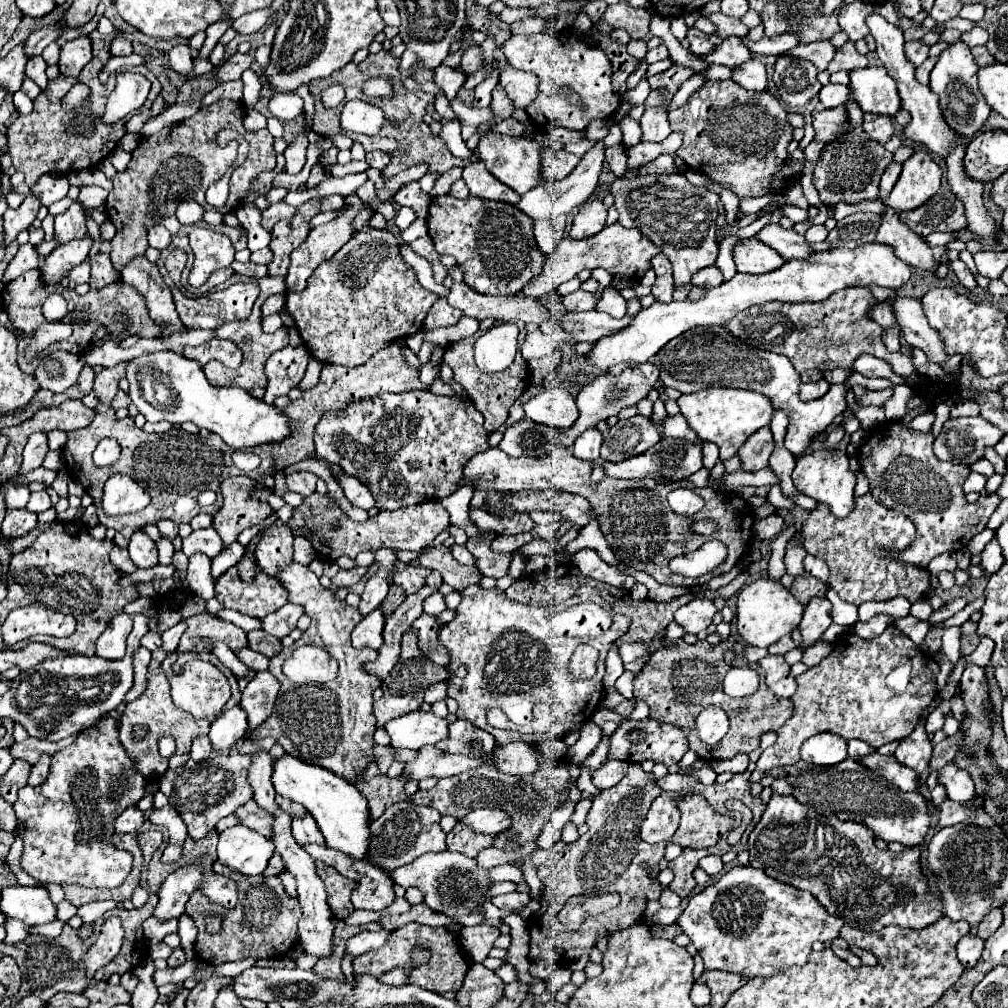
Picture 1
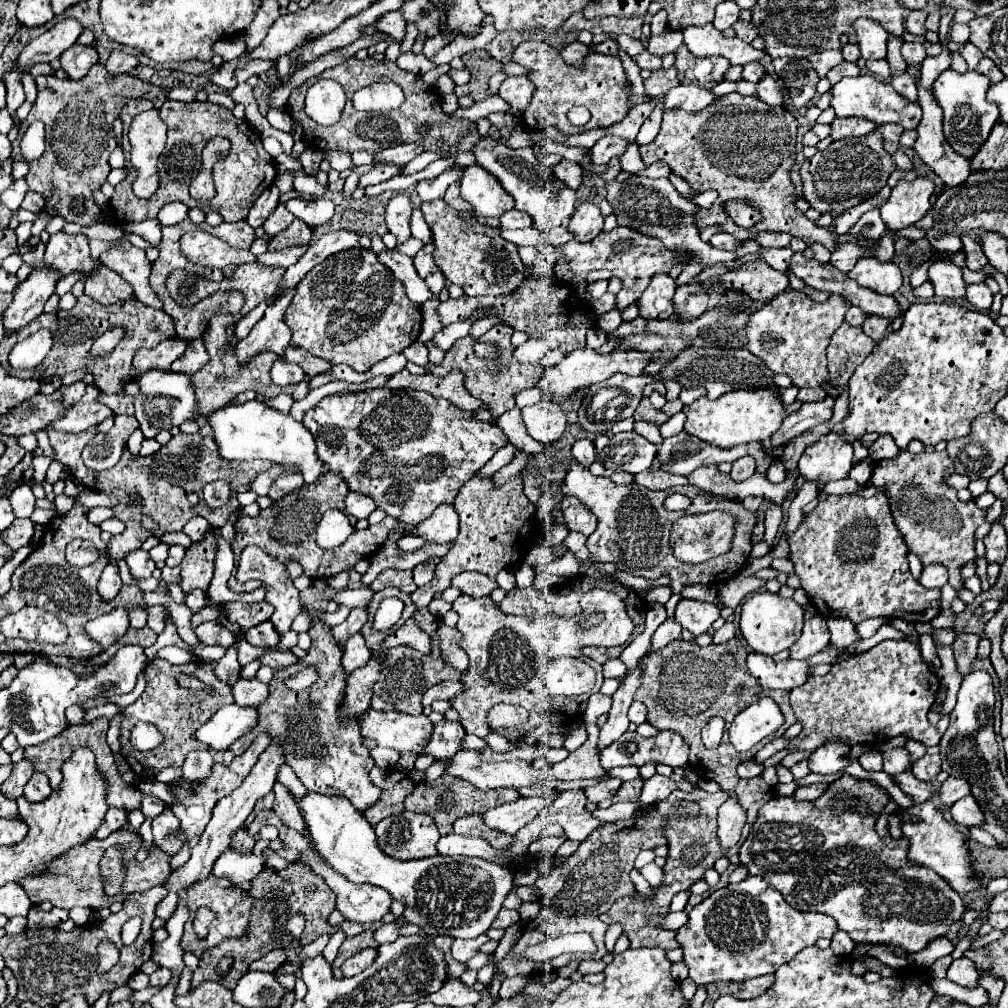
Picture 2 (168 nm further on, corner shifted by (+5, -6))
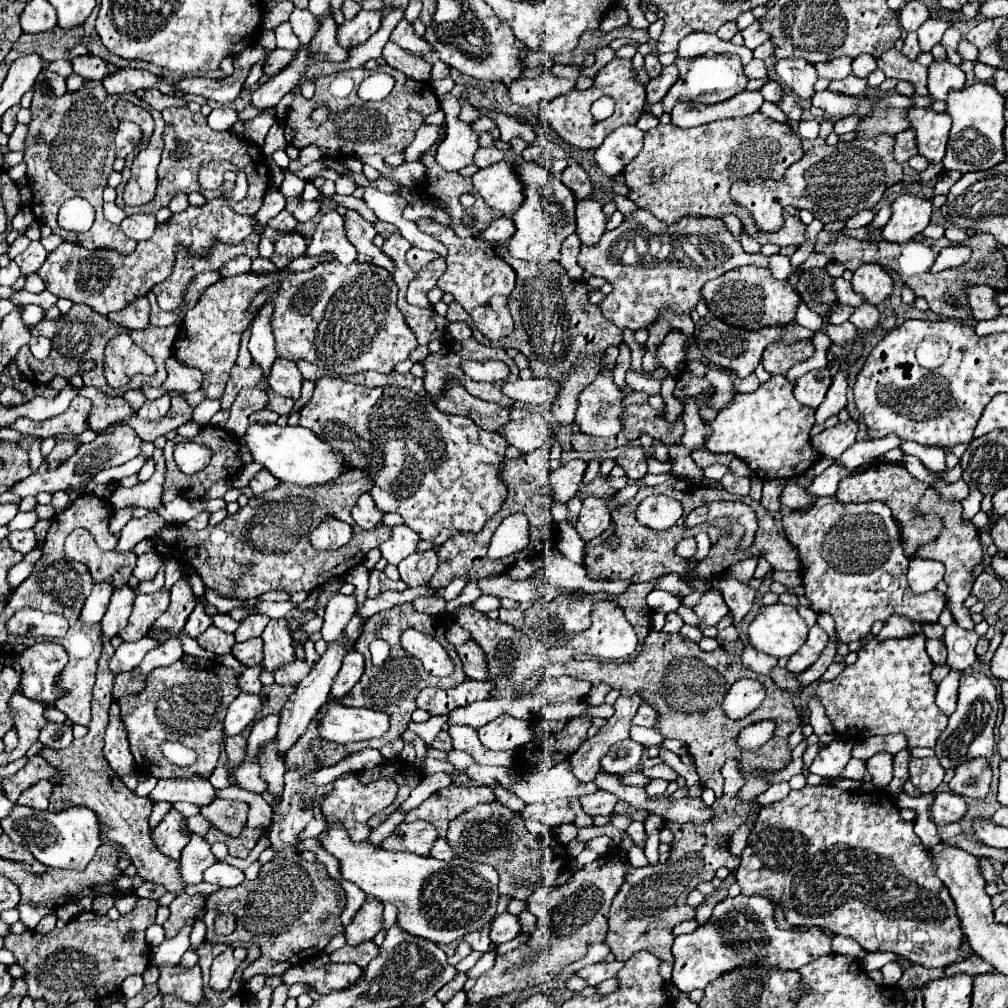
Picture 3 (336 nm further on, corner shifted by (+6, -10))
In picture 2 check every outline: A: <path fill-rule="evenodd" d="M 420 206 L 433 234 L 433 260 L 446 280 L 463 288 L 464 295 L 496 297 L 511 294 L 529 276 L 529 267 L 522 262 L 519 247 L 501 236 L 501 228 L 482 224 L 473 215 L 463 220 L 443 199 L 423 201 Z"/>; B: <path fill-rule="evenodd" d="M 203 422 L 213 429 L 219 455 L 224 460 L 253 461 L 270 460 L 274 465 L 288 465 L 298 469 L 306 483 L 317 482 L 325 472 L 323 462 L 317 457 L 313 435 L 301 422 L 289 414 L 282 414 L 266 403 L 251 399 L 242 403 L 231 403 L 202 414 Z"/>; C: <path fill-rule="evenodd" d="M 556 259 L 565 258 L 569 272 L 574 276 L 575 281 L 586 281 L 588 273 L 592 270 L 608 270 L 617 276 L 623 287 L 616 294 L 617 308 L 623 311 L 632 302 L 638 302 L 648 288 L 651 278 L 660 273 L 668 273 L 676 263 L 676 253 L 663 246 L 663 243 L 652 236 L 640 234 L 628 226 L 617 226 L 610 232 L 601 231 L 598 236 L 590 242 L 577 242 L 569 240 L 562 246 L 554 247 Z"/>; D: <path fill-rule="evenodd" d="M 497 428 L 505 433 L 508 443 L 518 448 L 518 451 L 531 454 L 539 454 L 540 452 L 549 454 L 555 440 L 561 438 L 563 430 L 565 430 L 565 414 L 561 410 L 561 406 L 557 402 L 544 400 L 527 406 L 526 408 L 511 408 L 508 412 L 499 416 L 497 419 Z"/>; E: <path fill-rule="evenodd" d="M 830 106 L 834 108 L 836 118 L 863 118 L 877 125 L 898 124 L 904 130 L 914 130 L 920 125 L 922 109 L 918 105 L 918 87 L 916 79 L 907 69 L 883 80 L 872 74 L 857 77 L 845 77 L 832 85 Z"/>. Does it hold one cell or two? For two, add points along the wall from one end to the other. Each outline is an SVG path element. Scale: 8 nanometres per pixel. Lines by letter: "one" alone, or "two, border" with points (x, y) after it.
A: one
B: one
C: one
D: two, border (521, 409), (521, 419), (525, 430), (532, 437), (551, 448)
E: two, border (889, 80), (889, 84), (902, 97), (917, 103)

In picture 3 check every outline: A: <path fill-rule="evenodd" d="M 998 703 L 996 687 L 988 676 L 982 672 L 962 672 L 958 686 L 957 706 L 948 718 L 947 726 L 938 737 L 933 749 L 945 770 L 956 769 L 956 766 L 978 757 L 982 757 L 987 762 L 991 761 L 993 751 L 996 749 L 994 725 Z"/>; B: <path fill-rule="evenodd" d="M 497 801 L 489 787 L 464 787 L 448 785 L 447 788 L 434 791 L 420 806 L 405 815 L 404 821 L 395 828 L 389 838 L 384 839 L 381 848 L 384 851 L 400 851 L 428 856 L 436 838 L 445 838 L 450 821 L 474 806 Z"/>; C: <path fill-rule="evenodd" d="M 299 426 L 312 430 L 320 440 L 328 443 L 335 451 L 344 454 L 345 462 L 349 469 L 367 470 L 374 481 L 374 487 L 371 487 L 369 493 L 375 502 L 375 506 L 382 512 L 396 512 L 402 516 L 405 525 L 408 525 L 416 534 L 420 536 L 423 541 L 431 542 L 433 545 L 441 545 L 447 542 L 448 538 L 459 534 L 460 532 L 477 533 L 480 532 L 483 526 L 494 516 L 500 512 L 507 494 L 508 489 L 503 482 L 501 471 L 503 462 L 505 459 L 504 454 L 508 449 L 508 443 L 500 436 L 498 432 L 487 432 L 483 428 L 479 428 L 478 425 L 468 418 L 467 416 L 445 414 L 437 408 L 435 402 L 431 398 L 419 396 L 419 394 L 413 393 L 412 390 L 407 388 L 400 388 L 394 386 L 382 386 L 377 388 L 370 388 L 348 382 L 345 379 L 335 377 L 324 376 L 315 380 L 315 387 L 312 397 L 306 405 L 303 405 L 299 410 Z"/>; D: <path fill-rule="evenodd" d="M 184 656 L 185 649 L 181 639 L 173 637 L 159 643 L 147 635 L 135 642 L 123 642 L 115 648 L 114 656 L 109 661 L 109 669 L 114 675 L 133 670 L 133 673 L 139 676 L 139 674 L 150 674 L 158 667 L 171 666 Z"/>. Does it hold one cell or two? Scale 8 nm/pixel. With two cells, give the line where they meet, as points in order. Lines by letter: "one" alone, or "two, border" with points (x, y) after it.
A: one
B: two, border (405, 821), (427, 821), (439, 837)
C: one
D: two, border (159, 644), (153, 647), (133, 669)

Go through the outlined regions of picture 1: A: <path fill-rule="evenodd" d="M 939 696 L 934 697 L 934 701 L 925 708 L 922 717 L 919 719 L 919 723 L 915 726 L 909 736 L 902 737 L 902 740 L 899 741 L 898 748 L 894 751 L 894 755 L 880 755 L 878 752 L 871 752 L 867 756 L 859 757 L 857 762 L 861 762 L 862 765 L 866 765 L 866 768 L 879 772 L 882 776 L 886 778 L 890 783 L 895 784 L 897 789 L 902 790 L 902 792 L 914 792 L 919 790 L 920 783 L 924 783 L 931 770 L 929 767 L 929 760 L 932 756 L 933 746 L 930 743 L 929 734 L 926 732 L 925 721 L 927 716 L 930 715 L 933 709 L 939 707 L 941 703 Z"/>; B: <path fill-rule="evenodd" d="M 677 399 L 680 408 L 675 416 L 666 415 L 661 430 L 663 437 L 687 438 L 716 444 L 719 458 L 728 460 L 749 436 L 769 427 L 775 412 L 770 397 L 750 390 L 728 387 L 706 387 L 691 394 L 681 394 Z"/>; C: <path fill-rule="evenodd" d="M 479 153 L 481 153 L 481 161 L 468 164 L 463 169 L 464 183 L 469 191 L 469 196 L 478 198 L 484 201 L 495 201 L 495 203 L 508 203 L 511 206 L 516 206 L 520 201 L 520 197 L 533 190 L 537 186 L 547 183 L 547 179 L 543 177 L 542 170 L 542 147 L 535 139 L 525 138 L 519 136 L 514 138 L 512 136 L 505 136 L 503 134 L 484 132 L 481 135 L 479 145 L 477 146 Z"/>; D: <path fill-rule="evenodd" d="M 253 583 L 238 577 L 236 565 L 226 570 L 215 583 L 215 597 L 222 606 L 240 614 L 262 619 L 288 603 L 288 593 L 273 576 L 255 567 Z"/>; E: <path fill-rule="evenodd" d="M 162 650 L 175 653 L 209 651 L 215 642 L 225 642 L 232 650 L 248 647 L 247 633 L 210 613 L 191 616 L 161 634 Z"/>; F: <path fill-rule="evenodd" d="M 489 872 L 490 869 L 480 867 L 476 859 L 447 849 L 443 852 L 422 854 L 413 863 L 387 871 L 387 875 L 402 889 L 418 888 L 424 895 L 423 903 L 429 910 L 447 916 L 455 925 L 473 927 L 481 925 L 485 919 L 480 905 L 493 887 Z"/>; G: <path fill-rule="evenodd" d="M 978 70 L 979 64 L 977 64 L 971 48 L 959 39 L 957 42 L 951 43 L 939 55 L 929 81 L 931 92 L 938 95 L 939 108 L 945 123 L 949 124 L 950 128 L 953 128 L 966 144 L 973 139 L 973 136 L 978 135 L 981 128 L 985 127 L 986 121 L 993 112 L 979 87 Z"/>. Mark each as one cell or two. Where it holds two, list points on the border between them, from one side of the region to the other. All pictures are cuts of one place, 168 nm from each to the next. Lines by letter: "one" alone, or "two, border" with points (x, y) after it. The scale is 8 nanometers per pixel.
A: two, border (894, 755), (900, 763), (912, 768), (917, 773), (920, 782)
B: two, border (679, 413), (682, 414), (697, 439)
C: two, border (481, 160), (496, 177), (521, 196)
D: one
E: two, border (185, 621), (186, 626), (179, 637), (176, 647), (177, 651)
F: one
G: one

